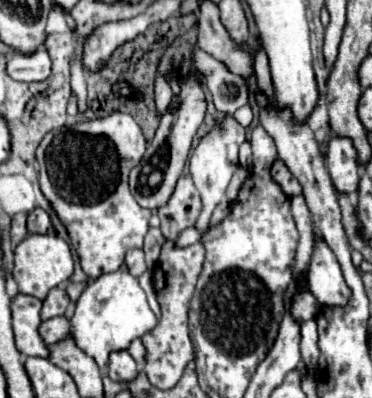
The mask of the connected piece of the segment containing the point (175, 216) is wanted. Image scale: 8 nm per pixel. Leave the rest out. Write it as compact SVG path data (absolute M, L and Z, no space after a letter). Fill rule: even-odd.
M188 174L180 176L168 204L158 208L162 234L174 240L184 228L190 228L196 224L200 210L202 210L202 200L192 184L192 178Z

